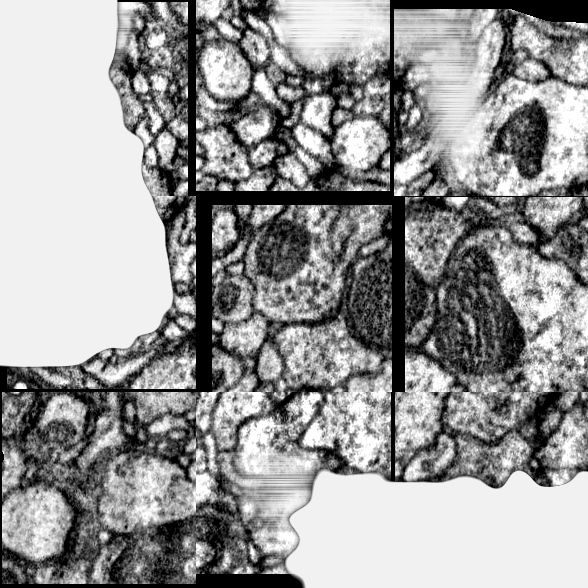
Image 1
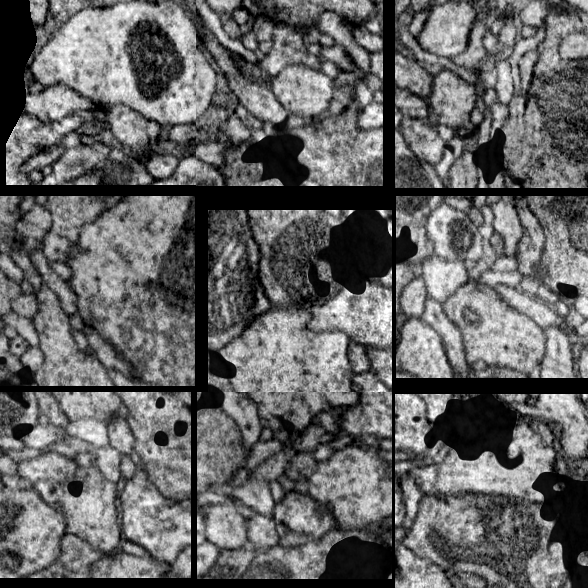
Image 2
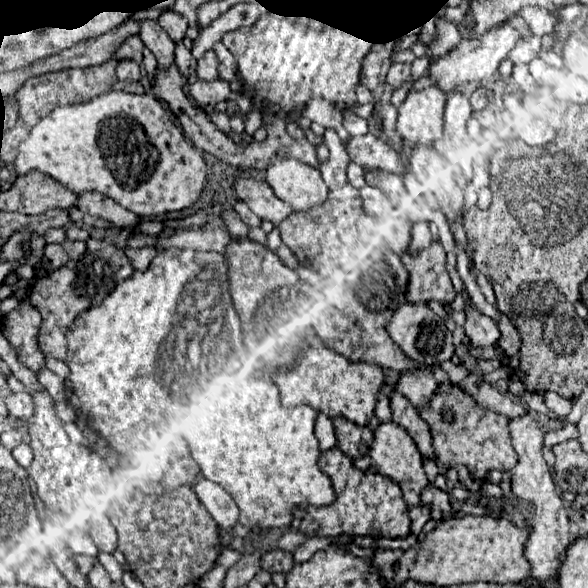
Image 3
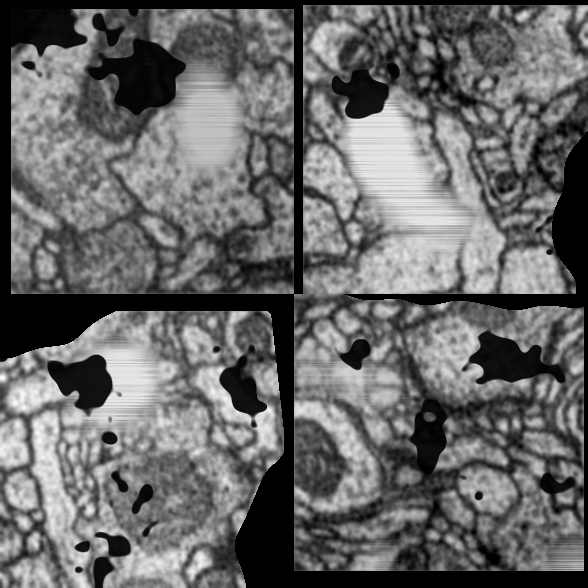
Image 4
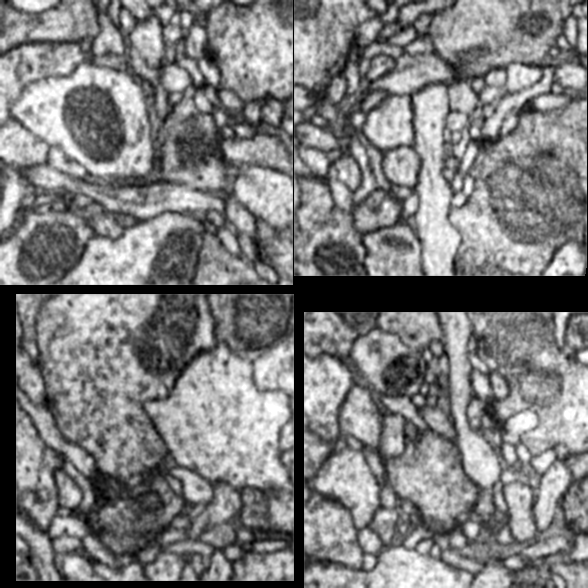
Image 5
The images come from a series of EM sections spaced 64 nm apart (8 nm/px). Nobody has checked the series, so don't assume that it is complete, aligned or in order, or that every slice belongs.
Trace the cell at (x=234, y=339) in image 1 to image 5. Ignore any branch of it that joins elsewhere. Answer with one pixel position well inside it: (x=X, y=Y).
(x=391, y=443)

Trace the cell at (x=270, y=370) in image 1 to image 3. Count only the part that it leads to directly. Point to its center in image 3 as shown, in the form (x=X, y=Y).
(x=381, y=410)

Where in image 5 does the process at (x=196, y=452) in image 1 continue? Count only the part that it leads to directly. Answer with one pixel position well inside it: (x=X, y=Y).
(x=383, y=523)

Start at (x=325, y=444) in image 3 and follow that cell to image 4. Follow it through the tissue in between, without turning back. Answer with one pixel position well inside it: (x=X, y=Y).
(x=257, y=163)

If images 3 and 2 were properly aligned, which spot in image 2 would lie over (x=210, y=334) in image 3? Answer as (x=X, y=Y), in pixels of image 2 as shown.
(x=232, y=265)

